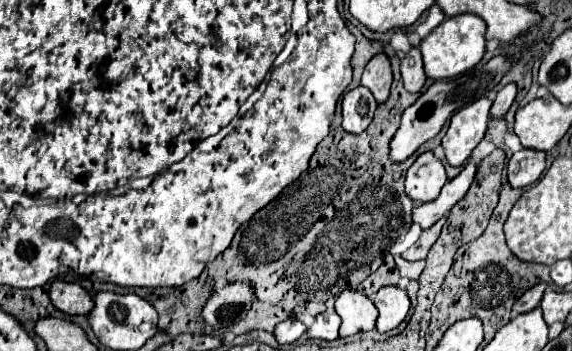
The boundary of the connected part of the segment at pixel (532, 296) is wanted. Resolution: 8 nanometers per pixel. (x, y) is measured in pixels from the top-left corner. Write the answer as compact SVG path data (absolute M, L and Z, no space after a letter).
M539 283L539 285L527 289L527 291L517 299L517 303L513 305L513 313L519 315L519 313L533 311L533 309L541 303L541 297L543 297L545 289L547 289L547 283Z

